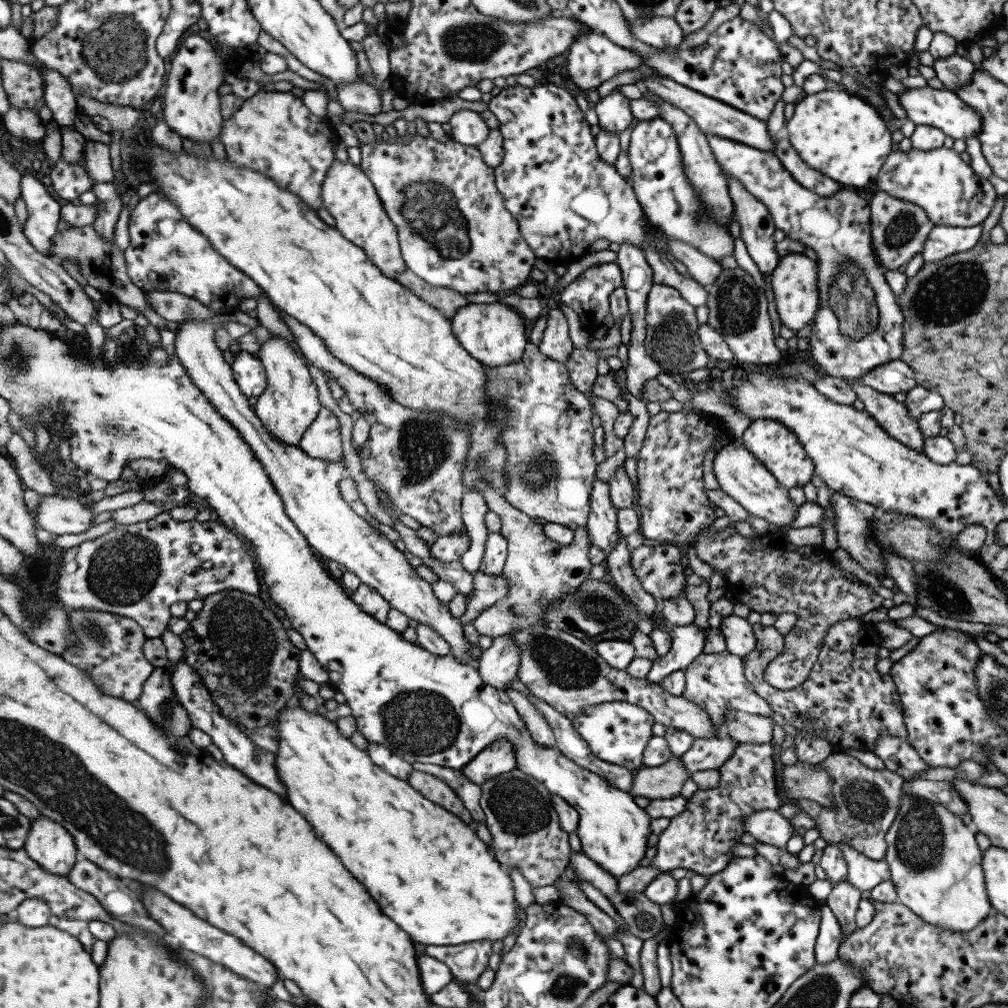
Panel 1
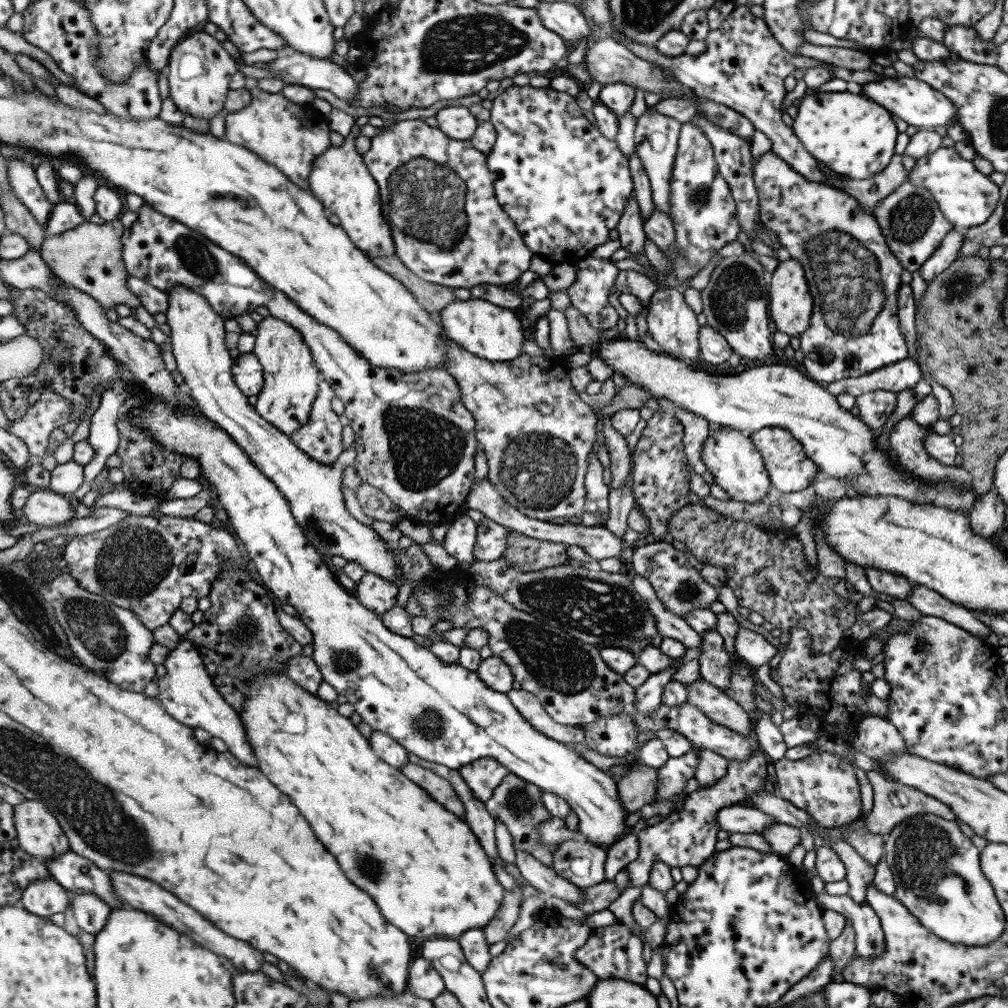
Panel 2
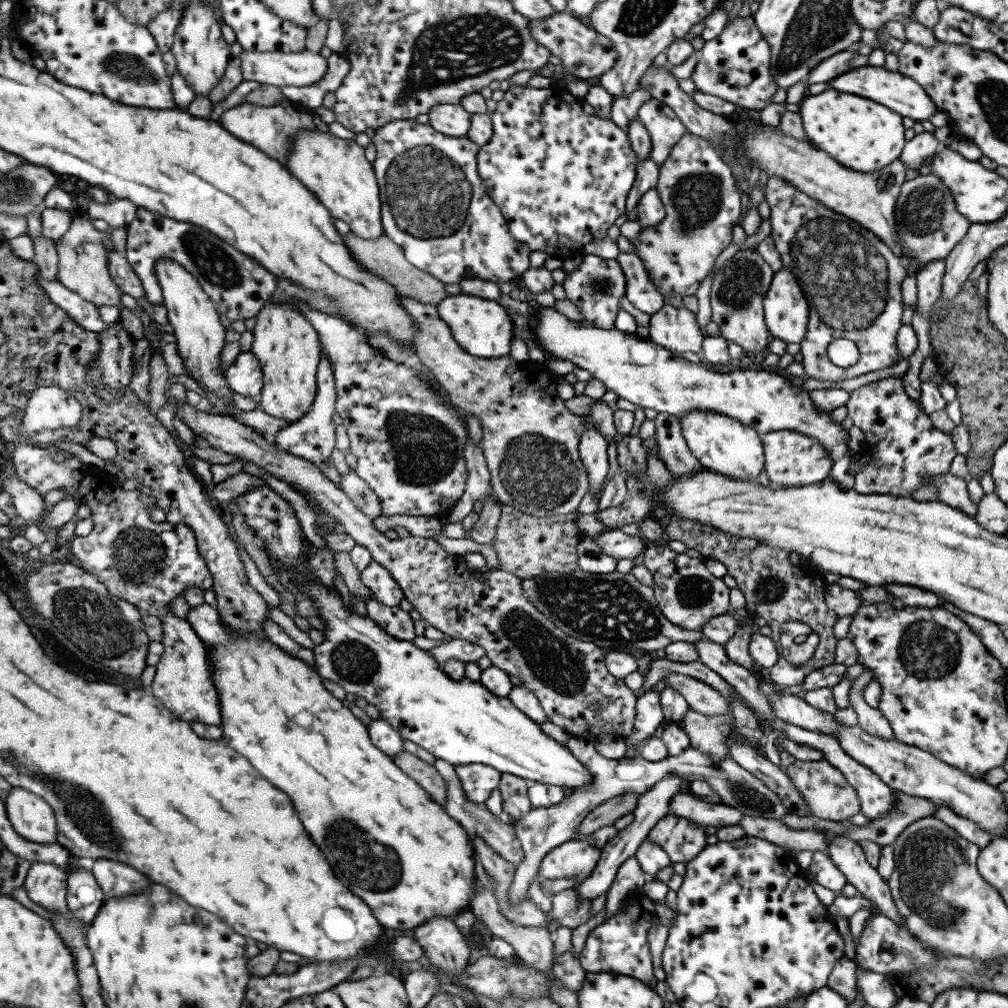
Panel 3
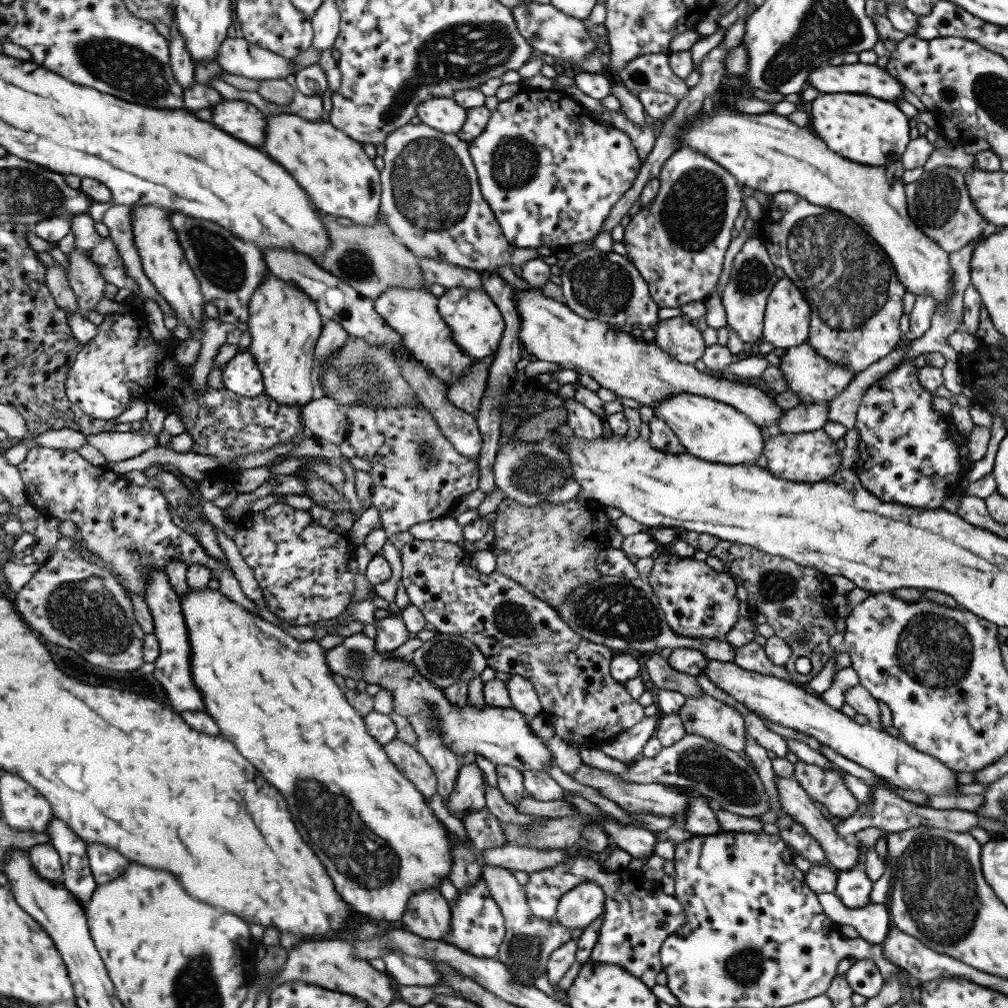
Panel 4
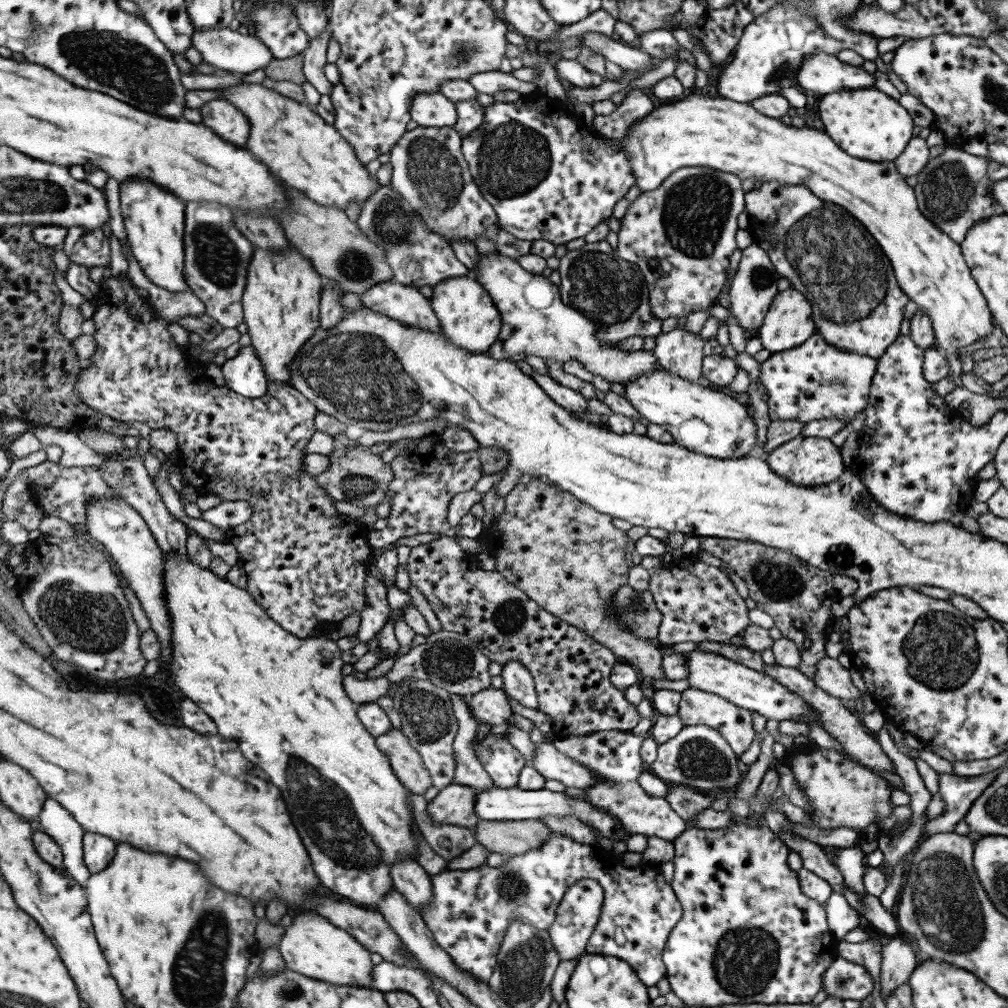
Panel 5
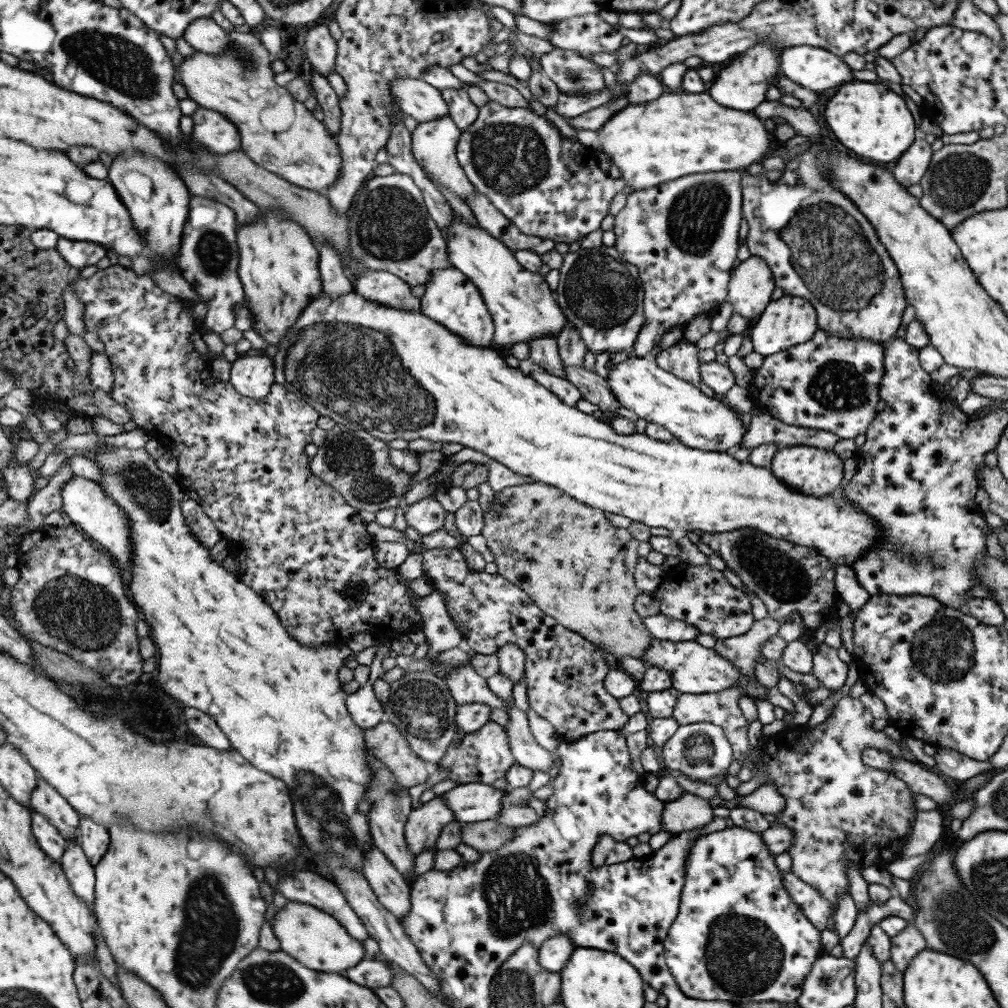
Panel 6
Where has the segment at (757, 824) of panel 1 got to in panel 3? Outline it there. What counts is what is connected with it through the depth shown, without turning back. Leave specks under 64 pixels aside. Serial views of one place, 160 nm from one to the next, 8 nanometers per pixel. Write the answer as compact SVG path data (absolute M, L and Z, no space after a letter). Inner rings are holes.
M681 792L671 799L668 811L671 816L717 828L737 825L742 818L741 812L731 806Z

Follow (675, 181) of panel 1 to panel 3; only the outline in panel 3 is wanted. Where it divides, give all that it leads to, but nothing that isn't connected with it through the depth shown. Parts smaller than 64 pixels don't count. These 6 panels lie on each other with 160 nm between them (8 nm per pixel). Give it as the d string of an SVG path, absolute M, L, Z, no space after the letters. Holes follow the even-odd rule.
M644 97L637 109L636 118L647 131L650 140L648 156L661 166L671 147L686 133L686 128L664 102L653 97Z

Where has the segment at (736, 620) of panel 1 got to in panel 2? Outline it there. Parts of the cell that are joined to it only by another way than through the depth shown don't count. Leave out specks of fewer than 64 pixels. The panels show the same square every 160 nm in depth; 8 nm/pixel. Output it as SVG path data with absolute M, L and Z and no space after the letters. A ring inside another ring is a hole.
M739 626L734 638L734 654L744 664L756 669L776 656L776 650L763 635Z

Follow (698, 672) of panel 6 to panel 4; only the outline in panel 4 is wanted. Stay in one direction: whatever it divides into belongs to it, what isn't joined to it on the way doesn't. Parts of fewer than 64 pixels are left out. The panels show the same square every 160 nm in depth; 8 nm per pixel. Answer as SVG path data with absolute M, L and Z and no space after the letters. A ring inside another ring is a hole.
M708 660L703 675L716 688L742 704L747 711L767 722L797 730L814 738L820 745L829 747L843 758L870 770L875 776L897 788L918 790L926 795L957 793L958 782L954 770L947 768L939 760L914 750L897 737L881 732L871 725L853 722L840 710L834 710L818 700L817 696L807 691L804 686L796 687L783 679L739 668L731 661Z

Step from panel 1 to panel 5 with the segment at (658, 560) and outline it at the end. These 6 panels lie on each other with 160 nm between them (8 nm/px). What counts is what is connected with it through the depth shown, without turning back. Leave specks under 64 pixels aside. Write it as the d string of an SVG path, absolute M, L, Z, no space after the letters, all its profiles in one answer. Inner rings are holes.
M673 560L666 567L660 564L649 573L647 589L661 613L655 638L661 647L679 642L727 642L750 623L744 599L735 591L729 577L717 567L701 561L685 564L681 560Z

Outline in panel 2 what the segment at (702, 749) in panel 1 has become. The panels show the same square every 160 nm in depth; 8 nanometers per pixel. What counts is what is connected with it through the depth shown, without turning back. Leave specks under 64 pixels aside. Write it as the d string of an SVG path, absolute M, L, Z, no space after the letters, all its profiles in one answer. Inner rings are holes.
M692 747L679 758L668 758L668 760L656 770L656 793L654 800L649 803L663 802L671 795L677 794L685 786L689 778L694 778L697 767L698 749Z

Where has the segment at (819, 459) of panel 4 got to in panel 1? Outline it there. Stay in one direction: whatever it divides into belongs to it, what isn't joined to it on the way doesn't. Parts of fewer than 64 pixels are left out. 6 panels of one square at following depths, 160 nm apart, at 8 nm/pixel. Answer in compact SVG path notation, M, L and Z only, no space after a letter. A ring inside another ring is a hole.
M768 418L752 420L738 442L766 467L783 489L801 488L810 482L814 472L812 460L807 456L796 436L780 422Z

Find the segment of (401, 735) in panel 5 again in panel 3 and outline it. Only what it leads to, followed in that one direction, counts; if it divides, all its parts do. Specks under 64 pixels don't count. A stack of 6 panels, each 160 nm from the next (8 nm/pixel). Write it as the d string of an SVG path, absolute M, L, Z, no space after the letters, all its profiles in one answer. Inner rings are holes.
M403 751L393 758L395 763L401 767L401 770L406 771L426 791L430 791L435 802L444 806L447 804L446 779L434 765L423 761L409 751Z

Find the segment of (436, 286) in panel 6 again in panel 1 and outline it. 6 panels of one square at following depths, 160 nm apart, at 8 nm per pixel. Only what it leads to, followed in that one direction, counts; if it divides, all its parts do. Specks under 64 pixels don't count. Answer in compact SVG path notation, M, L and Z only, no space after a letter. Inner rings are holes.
M497 301L487 304L467 303L458 308L450 322L463 350L484 366L516 363L522 358L525 346L529 343L525 336L524 319L517 311Z

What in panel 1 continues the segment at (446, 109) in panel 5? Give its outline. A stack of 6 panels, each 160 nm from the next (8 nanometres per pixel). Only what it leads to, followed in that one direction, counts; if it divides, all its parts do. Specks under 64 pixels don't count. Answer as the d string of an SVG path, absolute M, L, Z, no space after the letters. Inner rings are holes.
M472 110L454 112L448 123L451 126L449 138L465 146L477 148L489 132L489 127L483 122L481 114Z

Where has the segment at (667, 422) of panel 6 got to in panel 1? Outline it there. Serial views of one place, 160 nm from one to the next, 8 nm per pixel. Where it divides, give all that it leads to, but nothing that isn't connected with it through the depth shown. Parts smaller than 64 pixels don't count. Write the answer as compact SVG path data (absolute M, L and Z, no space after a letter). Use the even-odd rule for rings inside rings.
M729 442L715 452L712 469L719 489L738 502L748 514L763 518L768 524L775 524L780 531L792 522L798 506L789 499L787 489L779 486L776 478L748 450L745 450L740 442Z

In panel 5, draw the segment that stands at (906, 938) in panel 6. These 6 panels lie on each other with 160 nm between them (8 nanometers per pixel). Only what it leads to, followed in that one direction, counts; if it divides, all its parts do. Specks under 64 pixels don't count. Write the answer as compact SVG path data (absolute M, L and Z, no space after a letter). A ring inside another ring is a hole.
M902 935L885 941L880 955L881 968L878 974L880 997L885 1001L892 990L906 982L919 958L915 949Z

